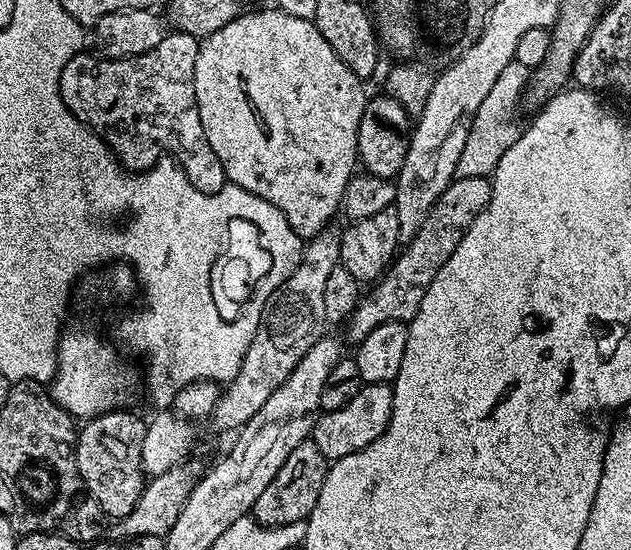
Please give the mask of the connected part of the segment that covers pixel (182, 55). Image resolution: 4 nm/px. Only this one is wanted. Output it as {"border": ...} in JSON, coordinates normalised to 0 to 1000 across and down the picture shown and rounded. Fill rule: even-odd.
{"border":[[[281,56],[265,58],[263,69],[241,93],[228,93],[214,104],[182,104],[157,107],[139,93],[125,95],[109,107],[94,144],[95,173],[117,205],[146,240],[166,260],[185,287],[189,298],[201,311],[238,307],[260,282],[268,282],[288,302],[295,324],[325,351],[341,351],[361,335],[358,313],[323,245],[323,224],[317,224],[317,202],[311,187],[311,100],[315,69]]]}

